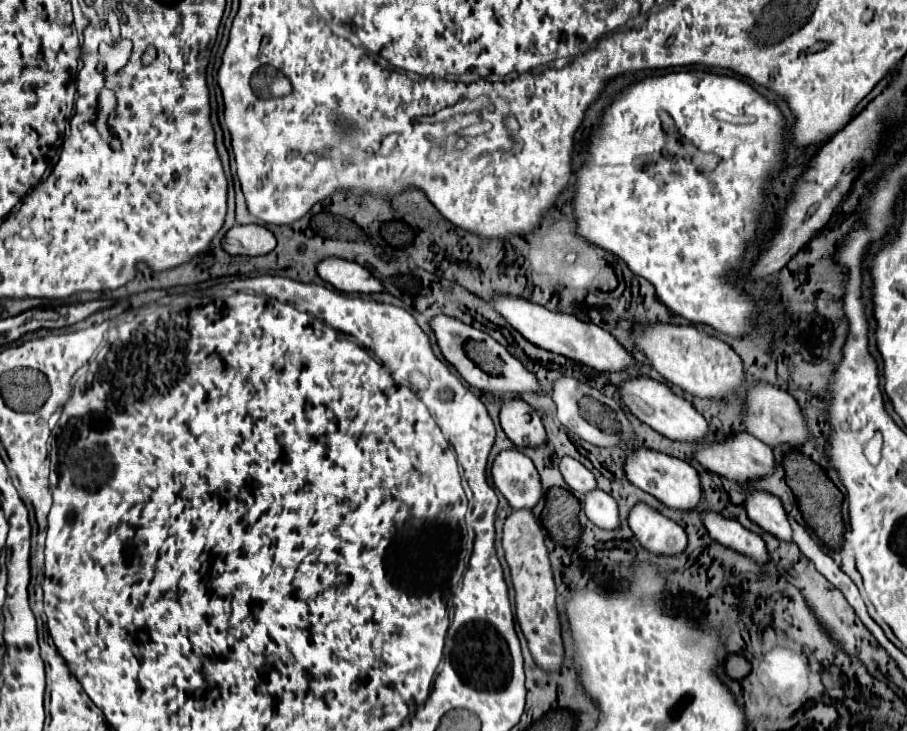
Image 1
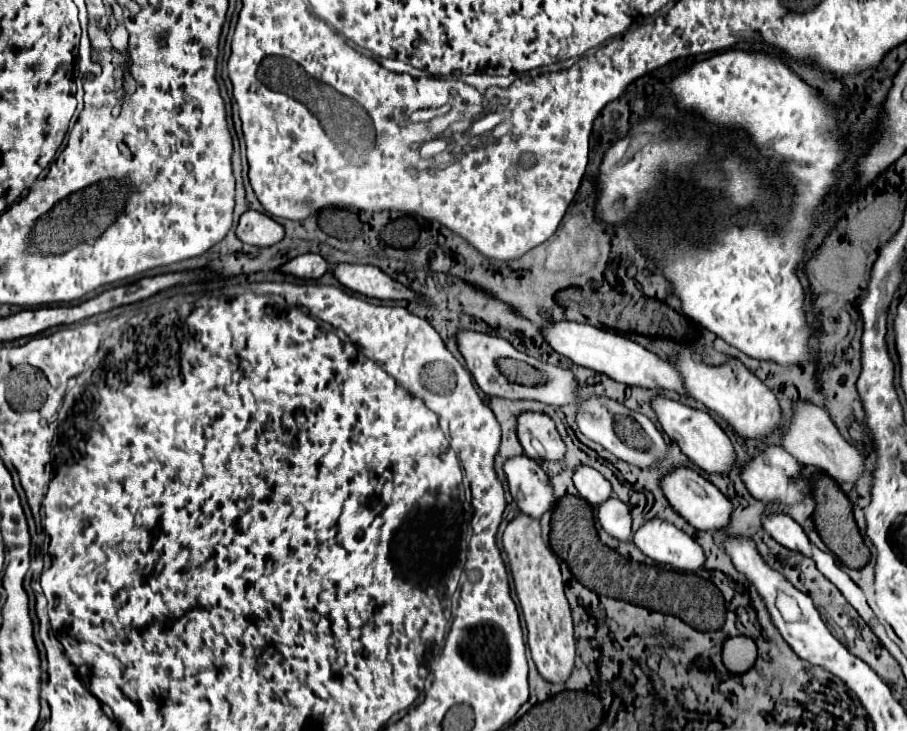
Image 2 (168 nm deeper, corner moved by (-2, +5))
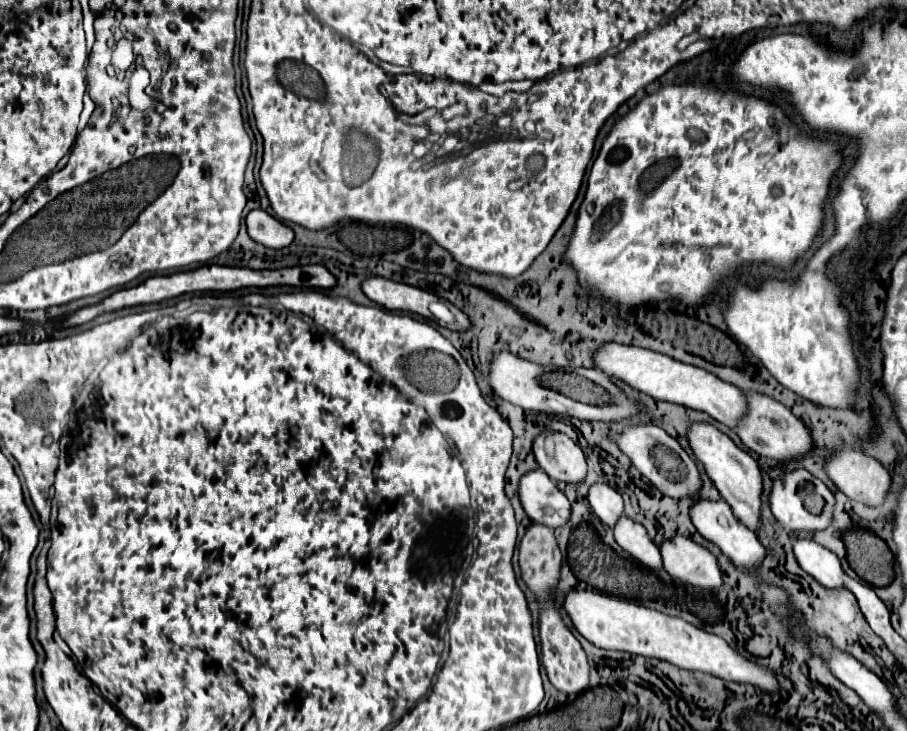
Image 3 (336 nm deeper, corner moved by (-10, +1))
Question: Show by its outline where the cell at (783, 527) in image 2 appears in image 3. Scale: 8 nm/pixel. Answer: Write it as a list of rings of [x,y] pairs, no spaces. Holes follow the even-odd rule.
[[[795,538],[793,548],[795,548],[795,558],[797,558],[799,566],[811,578],[815,578],[821,586],[825,586],[829,590],[845,586],[845,580],[843,580],[845,572],[841,568],[839,558],[831,550],[819,546],[817,542],[807,540],[807,538]]]

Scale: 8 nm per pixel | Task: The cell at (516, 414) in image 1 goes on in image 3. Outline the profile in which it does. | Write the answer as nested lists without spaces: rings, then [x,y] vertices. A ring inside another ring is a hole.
[[[549,432],[539,434],[533,444],[539,468],[545,470],[555,482],[581,484],[587,476],[587,462],[583,450],[569,436],[555,432],[555,442],[551,442],[551,452],[549,452],[547,436]]]

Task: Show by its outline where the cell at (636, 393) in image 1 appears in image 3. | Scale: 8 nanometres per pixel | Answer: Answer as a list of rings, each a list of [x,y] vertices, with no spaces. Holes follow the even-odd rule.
[[[693,424],[689,428],[689,444],[699,462],[703,462],[707,476],[717,486],[723,500],[731,506],[735,518],[749,530],[757,532],[761,528],[761,492],[763,492],[763,478],[757,460],[753,460],[747,452],[733,444],[729,436],[719,432],[711,424]]]

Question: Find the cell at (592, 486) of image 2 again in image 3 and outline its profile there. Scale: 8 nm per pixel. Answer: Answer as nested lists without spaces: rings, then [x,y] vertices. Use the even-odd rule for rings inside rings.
[[[607,484],[591,486],[589,504],[597,514],[597,518],[609,528],[613,528],[617,520],[623,516],[623,498],[617,490],[609,488]]]

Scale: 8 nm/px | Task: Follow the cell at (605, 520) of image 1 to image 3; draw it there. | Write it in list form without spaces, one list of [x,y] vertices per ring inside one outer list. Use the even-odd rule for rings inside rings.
[[[623,516],[623,520],[619,520],[619,524],[615,526],[615,540],[633,560],[643,564],[645,568],[649,570],[663,568],[657,544],[649,538],[647,530],[641,524],[633,522],[631,518]]]

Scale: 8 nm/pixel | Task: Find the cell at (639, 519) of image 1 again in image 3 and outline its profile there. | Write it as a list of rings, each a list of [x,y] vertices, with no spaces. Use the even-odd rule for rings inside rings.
[[[675,536],[659,546],[665,572],[681,584],[697,586],[703,592],[717,592],[723,586],[717,558],[703,546]]]

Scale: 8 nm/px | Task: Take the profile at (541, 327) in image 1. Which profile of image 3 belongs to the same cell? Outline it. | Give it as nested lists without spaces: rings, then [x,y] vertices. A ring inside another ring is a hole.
[[[603,344],[595,354],[593,360],[597,364],[599,370],[603,370],[607,376],[611,378],[619,378],[623,382],[627,382],[629,386],[653,396],[655,400],[667,400],[667,402],[675,402],[693,410],[701,410],[707,412],[709,416],[713,416],[717,422],[729,426],[731,430],[743,420],[743,416],[747,414],[747,394],[729,384],[723,382],[721,378],[717,378],[715,374],[673,360],[665,354],[653,352],[653,350],[645,350],[645,348],[637,348],[637,346],[623,346],[623,344]]]

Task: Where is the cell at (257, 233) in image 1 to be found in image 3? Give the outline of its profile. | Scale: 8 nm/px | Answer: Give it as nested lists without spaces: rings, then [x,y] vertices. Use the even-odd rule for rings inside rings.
[[[251,210],[245,218],[245,224],[247,234],[267,248],[279,250],[293,242],[293,230],[279,222],[277,218],[269,216],[265,210]]]

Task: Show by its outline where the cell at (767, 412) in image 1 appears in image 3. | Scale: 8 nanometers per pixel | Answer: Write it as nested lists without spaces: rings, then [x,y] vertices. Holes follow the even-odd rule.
[[[853,446],[839,448],[835,452],[835,456],[827,462],[825,470],[827,470],[829,478],[835,482],[835,486],[845,496],[849,496],[851,500],[857,500],[857,502],[861,502],[865,506],[871,506],[871,508],[881,506],[885,502],[885,498],[887,498],[889,488],[891,488],[891,474],[889,474],[889,470],[881,462],[877,462],[875,458],[865,456],[863,452],[855,450]]]

